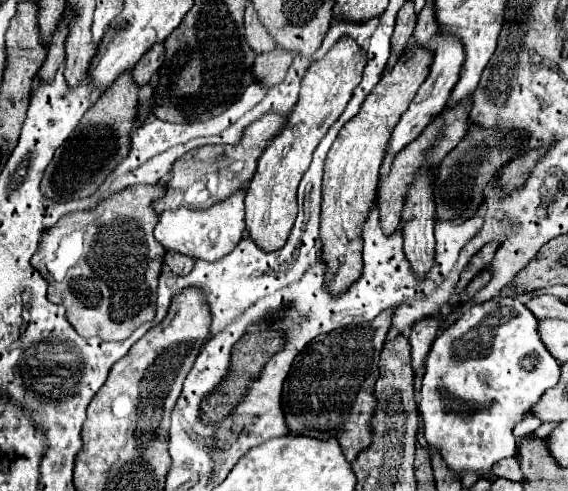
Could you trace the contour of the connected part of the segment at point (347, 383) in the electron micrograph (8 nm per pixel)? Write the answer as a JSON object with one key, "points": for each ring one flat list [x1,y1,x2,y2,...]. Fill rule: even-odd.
{"points":[[391,309,391,313,379,313,375,321,369,321,367,325,341,327,331,333,319,335,307,345,307,349,303,349,303,353,299,353,299,357,295,357,295,365,291,367,291,373,283,383,283,393,281,393,281,405,289,433,309,435,321,441,335,437,349,463,355,461,357,453,361,453,363,449,367,449,367,445,371,445,371,413,375,411,373,387,379,377,377,363,385,337,391,329,393,313,395,309]]}

